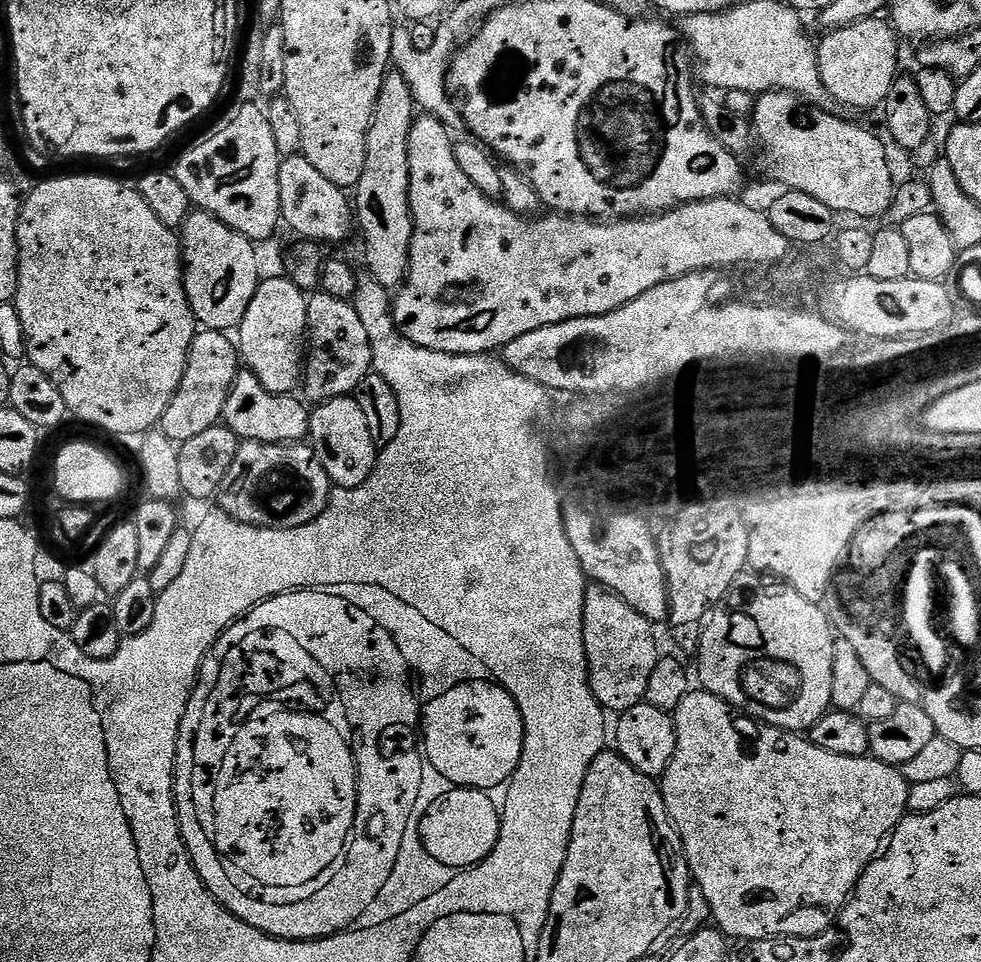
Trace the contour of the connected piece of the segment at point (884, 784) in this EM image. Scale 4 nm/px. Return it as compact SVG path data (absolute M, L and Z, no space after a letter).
M703 690L689 691L688 696L676 707L674 713L676 722L676 749L674 750L674 758L670 762L670 766L663 774L659 781L660 793L664 796L664 805L668 811L668 817L672 820L672 825L676 827L676 833L680 836L680 843L684 845L684 857L688 859L688 871L694 881L695 887L700 887L700 892L704 895L704 900L708 903L708 908L712 911L715 927L724 933L725 937L733 938L743 942L745 940L771 940L778 936L821 936L823 932L829 931L839 921L840 913L844 911L845 904L848 903L848 897L851 896L856 884L860 881L860 875L866 870L866 866L871 860L875 860L881 855L882 849L885 847L886 841L891 837L892 831L897 824L904 819L908 809L908 792L909 783L904 778L903 771L899 767L883 764L881 760L867 756L843 756L842 754L830 754L830 750L822 750L817 744L813 744L807 735L799 732L787 732L785 728L773 728L771 724L763 723L747 714L738 714L737 709L727 704L722 698L718 698L714 694Z

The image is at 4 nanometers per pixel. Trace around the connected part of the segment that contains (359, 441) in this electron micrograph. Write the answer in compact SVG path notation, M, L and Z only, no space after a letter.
M340 396L337 400L328 400L324 404L313 407L308 418L308 435L310 446L316 452L318 462L326 470L336 488L357 488L370 478L376 469L378 445L370 438L370 425L366 422L366 414L362 414L362 406L352 396Z

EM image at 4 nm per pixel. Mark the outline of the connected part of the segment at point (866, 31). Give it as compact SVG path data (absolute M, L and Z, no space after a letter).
M884 18L871 20L859 20L845 28L833 28L827 33L824 41L819 41L816 57L822 74L822 82L826 90L841 104L852 108L876 108L883 105L886 94L890 94L890 86L896 81L898 69L896 69L896 40L897 33L891 23Z

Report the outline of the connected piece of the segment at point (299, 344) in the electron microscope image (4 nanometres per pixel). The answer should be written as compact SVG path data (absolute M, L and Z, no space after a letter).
M289 277L263 279L247 307L236 337L238 350L249 371L255 374L262 386L270 393L279 396L295 393L303 379L303 366L306 362L306 337L308 327L308 298Z

